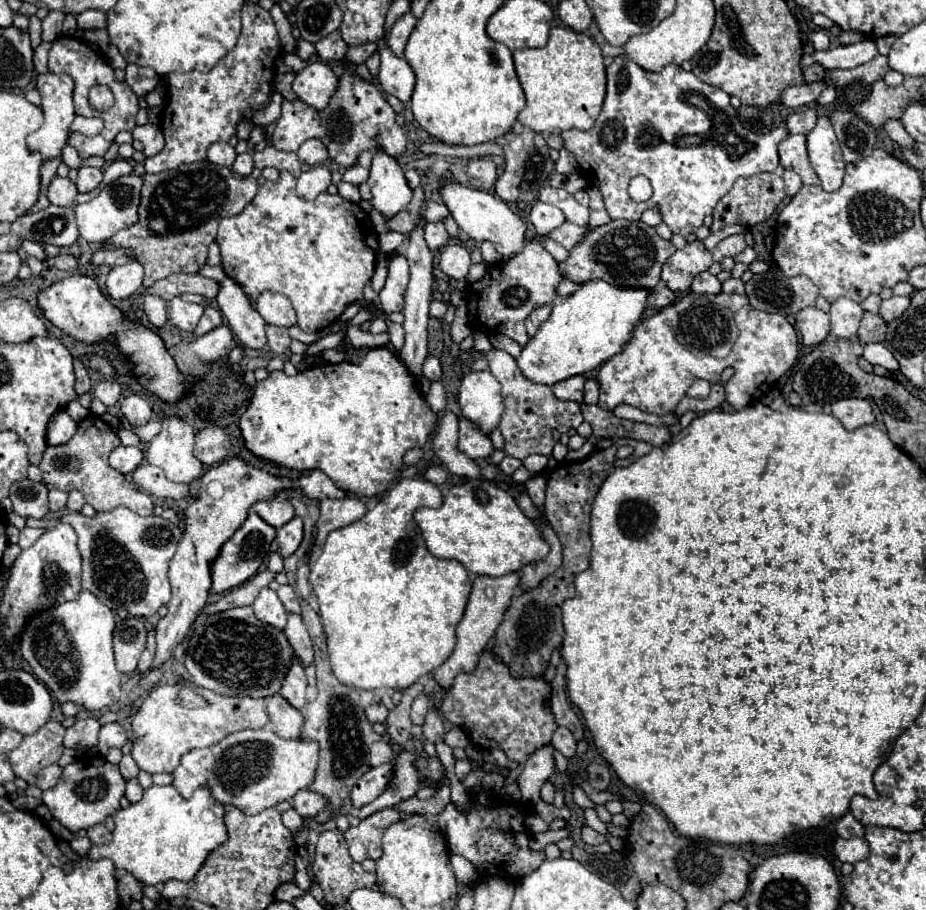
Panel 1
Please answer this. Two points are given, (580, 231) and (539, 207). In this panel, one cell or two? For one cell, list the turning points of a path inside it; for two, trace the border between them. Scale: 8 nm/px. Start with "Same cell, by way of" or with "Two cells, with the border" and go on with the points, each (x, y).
Two cells, with the border (534, 234), (549, 234), (550, 232), (552, 232), (552, 230), (555, 230), (556, 228), (559, 228), (562, 224), (564, 224), (566, 220)

